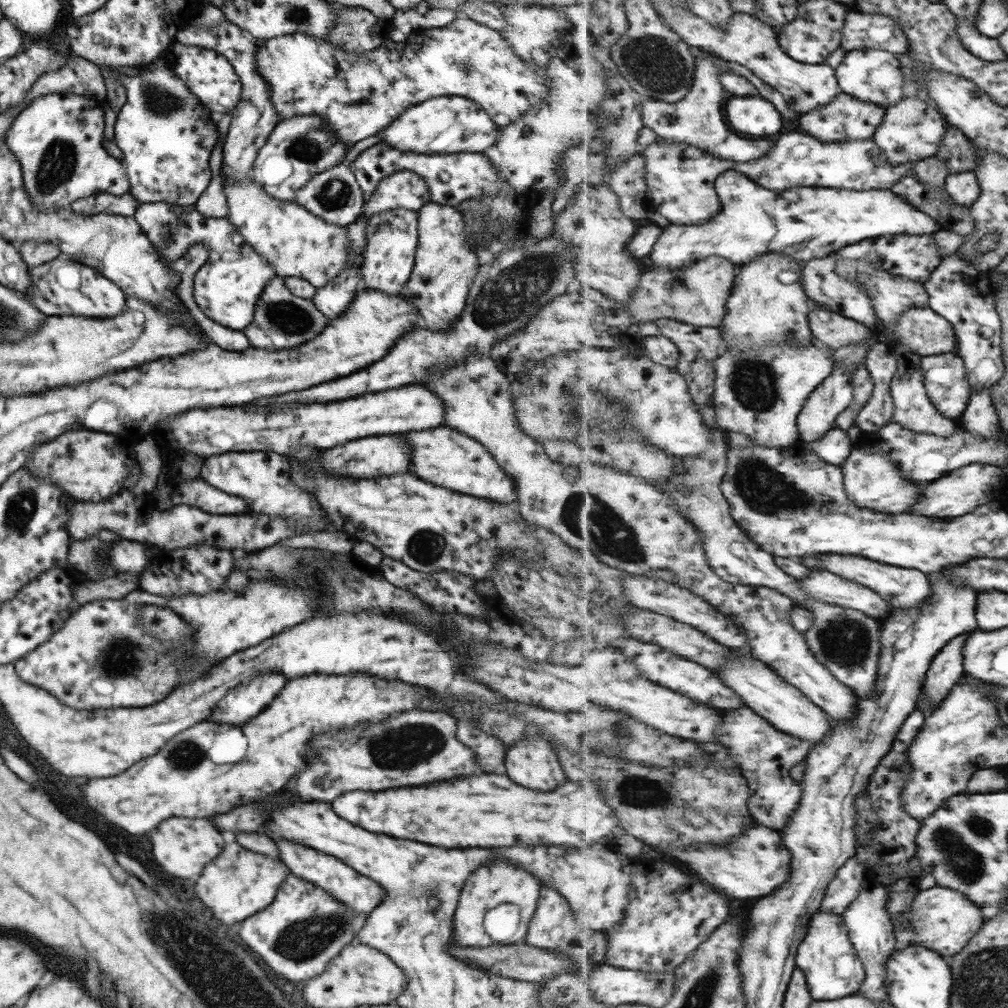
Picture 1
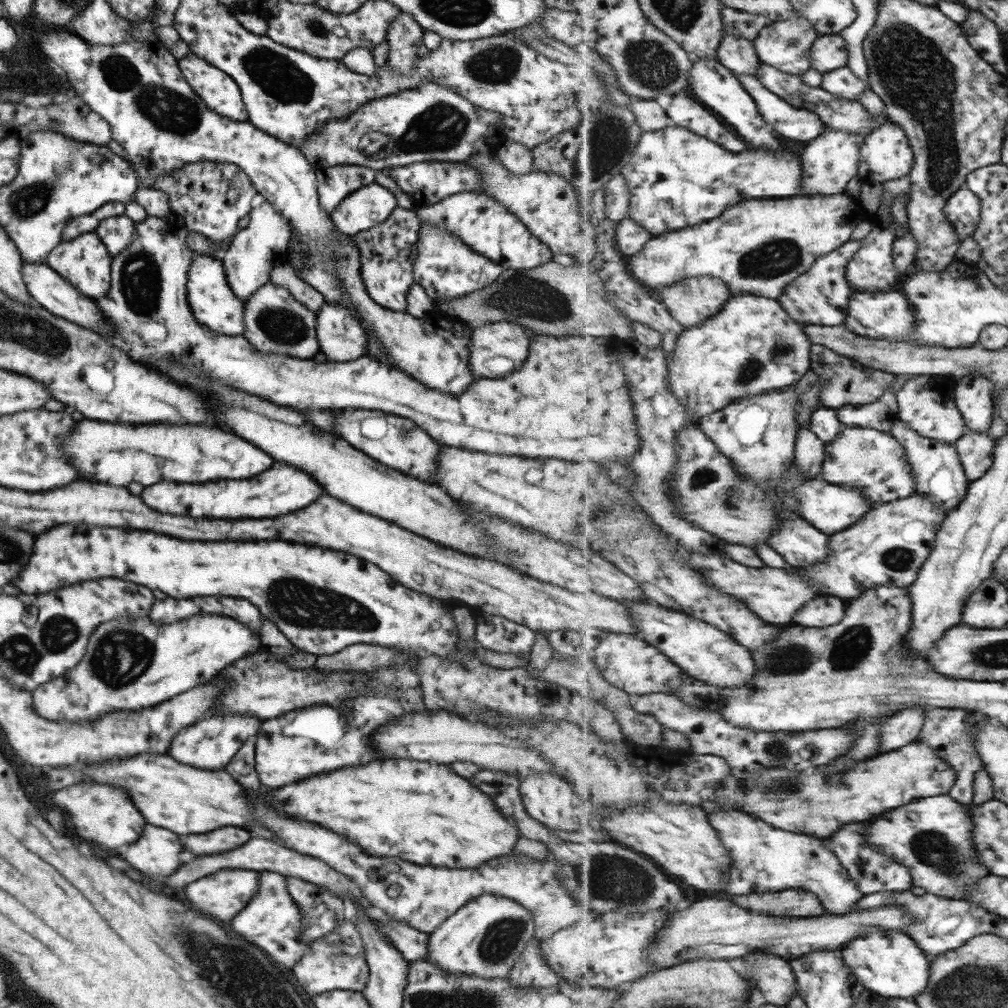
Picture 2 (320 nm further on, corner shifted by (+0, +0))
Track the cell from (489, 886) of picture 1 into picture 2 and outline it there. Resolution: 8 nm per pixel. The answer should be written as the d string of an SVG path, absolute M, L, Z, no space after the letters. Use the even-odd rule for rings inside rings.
M480 895L428 933L426 961L451 974L501 978L507 976L533 934L534 924L528 910L507 898Z

